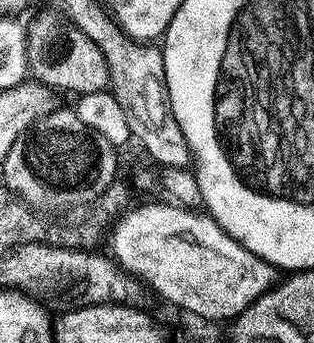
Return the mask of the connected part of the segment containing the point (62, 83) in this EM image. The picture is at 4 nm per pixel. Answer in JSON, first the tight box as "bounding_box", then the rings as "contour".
{"bounding_box":[26,21,109,94],"contour":[[[37,21],[28,26],[26,53],[28,76],[35,81],[41,81],[58,94],[73,93],[103,93],[109,89],[109,72],[103,59],[103,51],[68,23],[56,25],[53,21]]]}

